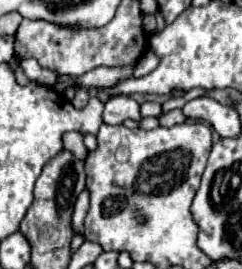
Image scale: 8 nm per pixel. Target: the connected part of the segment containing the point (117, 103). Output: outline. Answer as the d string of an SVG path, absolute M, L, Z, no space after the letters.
M124 95L110 97L104 107L104 123L118 125L124 119L140 121L140 103L134 101L132 97L124 97Z

